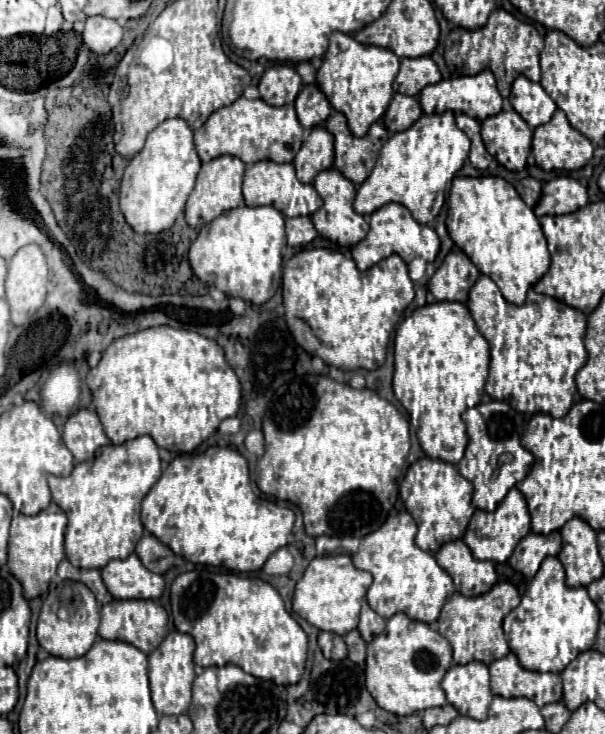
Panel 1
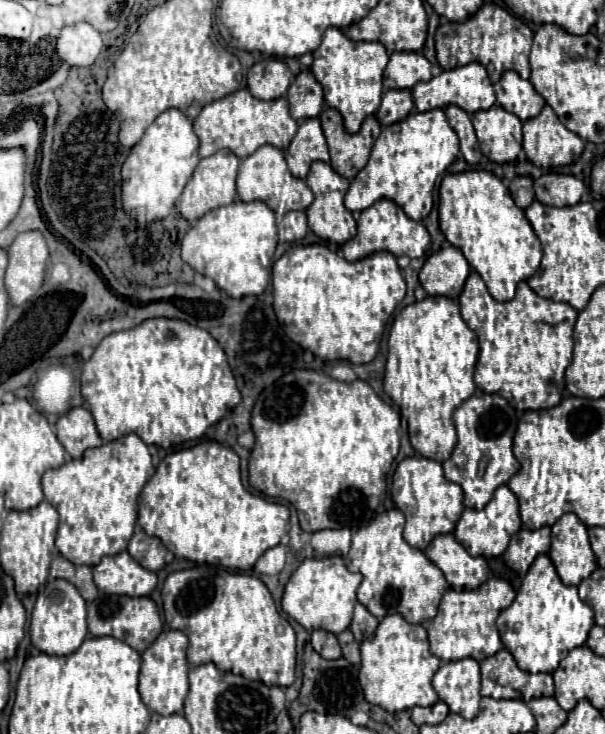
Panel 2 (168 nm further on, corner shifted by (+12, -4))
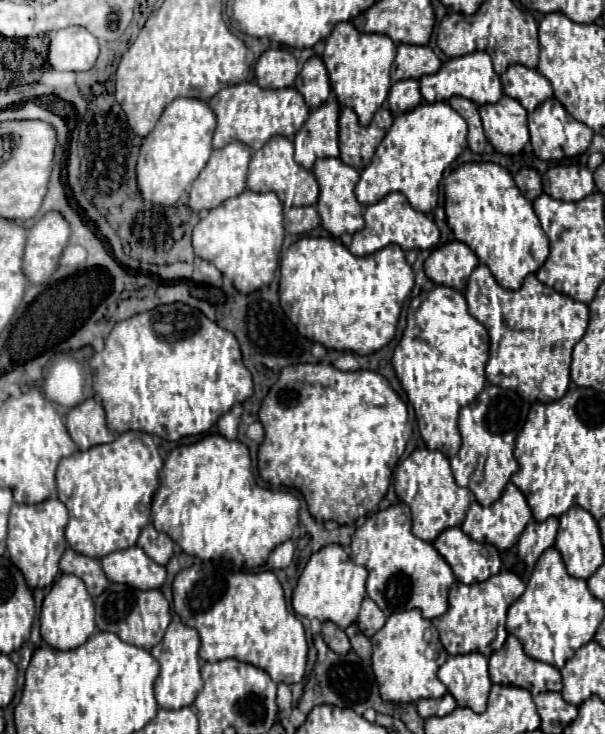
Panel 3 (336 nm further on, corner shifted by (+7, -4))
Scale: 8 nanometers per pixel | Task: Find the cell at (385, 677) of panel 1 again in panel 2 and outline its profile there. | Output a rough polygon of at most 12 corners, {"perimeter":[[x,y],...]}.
{"perimeter":[[386,615],[362,641],[358,681],[386,711],[432,707],[422,625]]}

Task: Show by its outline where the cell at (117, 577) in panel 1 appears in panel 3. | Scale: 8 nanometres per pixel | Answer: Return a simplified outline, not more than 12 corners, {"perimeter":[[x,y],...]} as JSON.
{"perimeter":[[141,547],[113,551],[103,561],[109,581],[159,589],[165,567]]}

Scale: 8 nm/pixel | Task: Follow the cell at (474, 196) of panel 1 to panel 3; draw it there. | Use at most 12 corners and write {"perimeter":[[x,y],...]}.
{"perimeter":[[501,165],[445,179],[445,215],[505,289],[549,255]]}

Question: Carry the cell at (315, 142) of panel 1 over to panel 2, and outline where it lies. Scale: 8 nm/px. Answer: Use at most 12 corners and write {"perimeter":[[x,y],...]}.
{"perimeter":[[318,117],[298,127],[286,161],[306,177],[314,161],[330,161]]}

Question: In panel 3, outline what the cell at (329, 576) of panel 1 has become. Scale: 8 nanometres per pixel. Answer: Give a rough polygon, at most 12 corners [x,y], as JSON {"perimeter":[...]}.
{"perimeter":[[341,545],[311,555],[293,609],[347,629],[365,597],[367,569]]}

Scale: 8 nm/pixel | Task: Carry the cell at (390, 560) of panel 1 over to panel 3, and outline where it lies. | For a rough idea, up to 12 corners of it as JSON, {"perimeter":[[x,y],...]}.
{"perimeter":[[405,503],[371,515],[351,561],[389,617],[447,611],[455,575]]}

